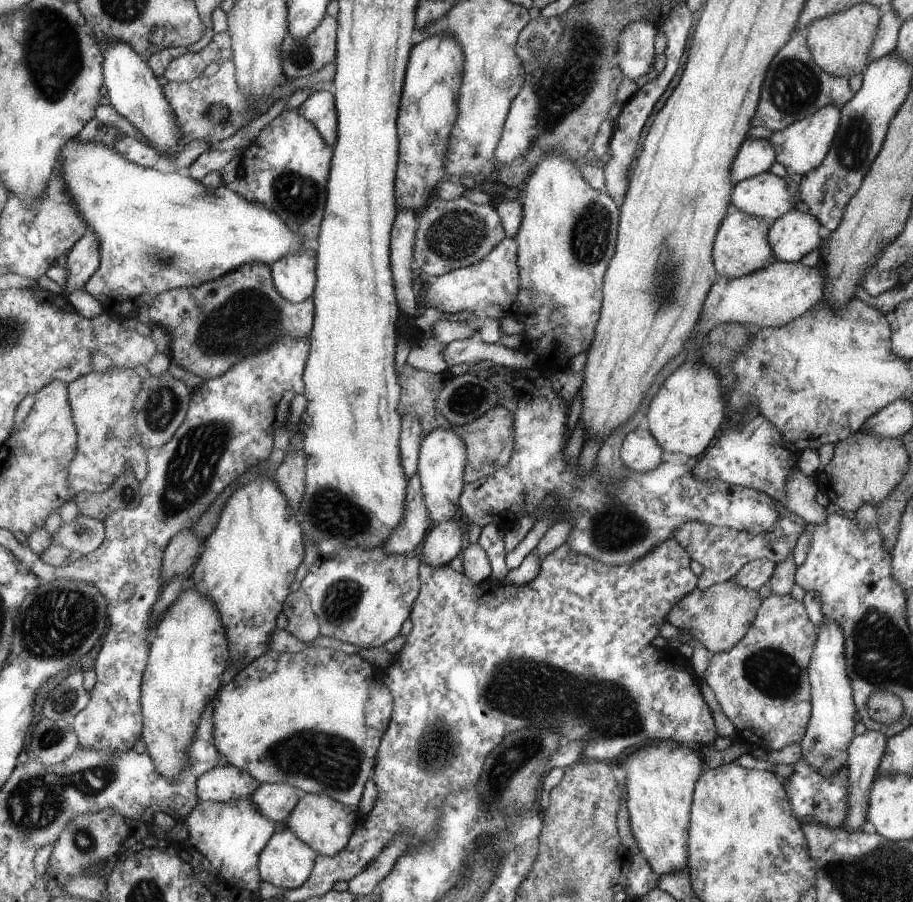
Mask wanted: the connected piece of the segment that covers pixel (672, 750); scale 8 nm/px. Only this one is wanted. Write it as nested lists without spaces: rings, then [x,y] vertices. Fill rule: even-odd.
[[[661,741],[629,751],[621,764],[626,772],[625,801],[631,831],[641,854],[660,876],[689,867],[687,842],[693,794],[706,768],[697,751],[672,741]]]

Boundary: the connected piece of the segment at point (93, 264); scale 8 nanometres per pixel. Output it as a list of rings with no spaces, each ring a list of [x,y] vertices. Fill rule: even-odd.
[[[92,229],[78,240],[67,255],[66,282],[64,296],[83,289],[100,266],[100,241]]]

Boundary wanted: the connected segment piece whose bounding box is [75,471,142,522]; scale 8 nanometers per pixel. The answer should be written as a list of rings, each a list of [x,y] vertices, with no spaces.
[[[126,471],[104,492],[79,492],[75,496],[75,503],[80,515],[104,522],[113,512],[136,508],[141,495],[138,479],[132,471]]]

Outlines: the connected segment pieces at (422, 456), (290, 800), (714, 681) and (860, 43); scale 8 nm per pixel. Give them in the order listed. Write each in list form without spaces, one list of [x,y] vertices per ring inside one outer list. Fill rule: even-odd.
[[[454,426],[436,429],[423,435],[420,445],[418,474],[421,476],[426,508],[433,524],[452,521],[465,490],[465,468],[468,464],[468,446]]]
[[[264,783],[253,792],[250,798],[267,819],[286,823],[294,807],[304,795],[304,791],[291,784]]]
[[[773,592],[762,601],[761,608],[757,612],[757,618],[753,620],[753,626],[749,628],[749,632],[746,634],[745,638],[740,640],[740,642],[729,651],[713,653],[712,656],[710,656],[709,665],[702,680],[706,680],[708,686],[712,688],[724,714],[726,714],[730,722],[734,724],[738,736],[740,736],[742,740],[746,740],[748,745],[762,749],[763,751],[779,751],[785,746],[800,744],[805,736],[805,732],[808,730],[809,719],[812,718],[812,685],[809,683],[809,664],[813,652],[816,650],[816,644],[816,628],[814,628],[814,624],[808,620],[802,602],[796,602],[794,598],[790,598],[790,595],[780,596]]]
[[[858,3],[848,10],[815,20],[805,34],[813,59],[820,68],[837,77],[849,80],[856,74],[862,74],[870,64],[870,51],[880,22],[880,10],[870,3]]]

